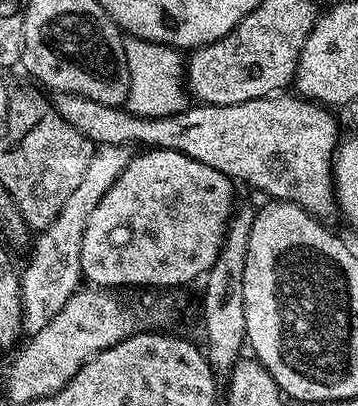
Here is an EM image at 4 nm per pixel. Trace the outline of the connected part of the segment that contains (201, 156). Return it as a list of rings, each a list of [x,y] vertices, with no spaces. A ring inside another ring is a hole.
[[[59,92],[52,97],[57,112],[79,134],[83,134],[94,145],[115,143],[130,146],[146,146],[150,148],[166,148],[179,154],[187,154],[187,158],[195,158],[195,162],[203,162],[203,166],[211,166],[211,170],[219,170],[234,182],[242,180],[274,200],[289,200],[312,216],[326,218],[335,212],[335,189],[333,186],[333,161],[339,147],[337,136],[337,120],[326,105],[306,100],[296,94],[274,94],[255,98],[251,102],[239,102],[231,106],[215,106],[214,104],[198,104],[184,108],[179,114],[171,114],[163,118],[143,118],[121,106],[95,102],[86,96],[77,96],[73,92]]]

